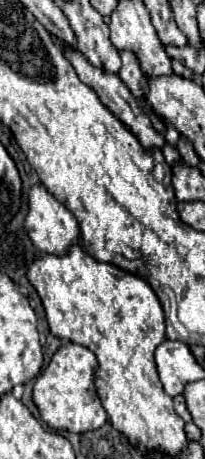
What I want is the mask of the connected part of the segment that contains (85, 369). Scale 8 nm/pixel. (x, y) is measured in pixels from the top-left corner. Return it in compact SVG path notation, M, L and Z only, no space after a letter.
M69 342L55 352L47 368L37 376L37 382L33 386L33 402L37 404L41 418L51 428L83 434L89 430L97 430L107 422L107 412L101 406L95 390L95 368L95 354L81 344Z

